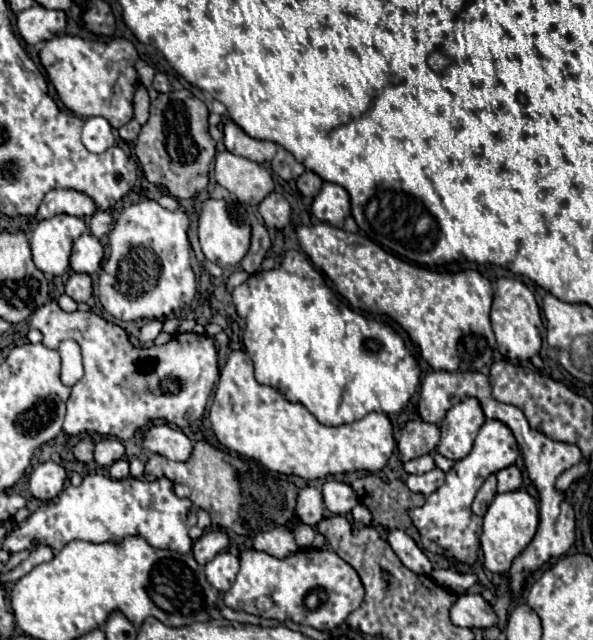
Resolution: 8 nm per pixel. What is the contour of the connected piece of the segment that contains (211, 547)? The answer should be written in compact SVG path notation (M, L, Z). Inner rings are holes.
M210 530L204 532L196 542L194 542L194 558L198 564L206 564L208 560L212 560L212 556L216 556L218 552L222 552L228 546L228 534L222 530Z

